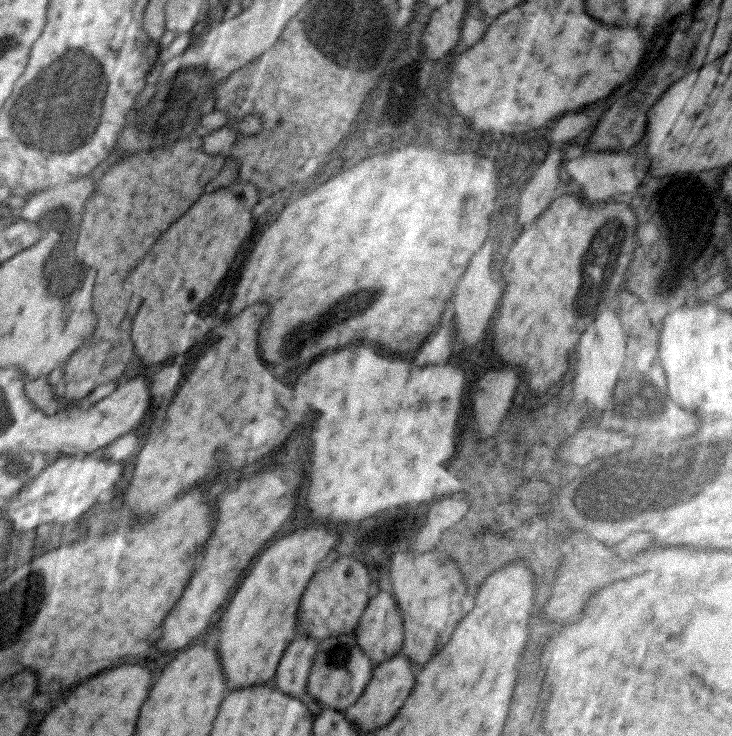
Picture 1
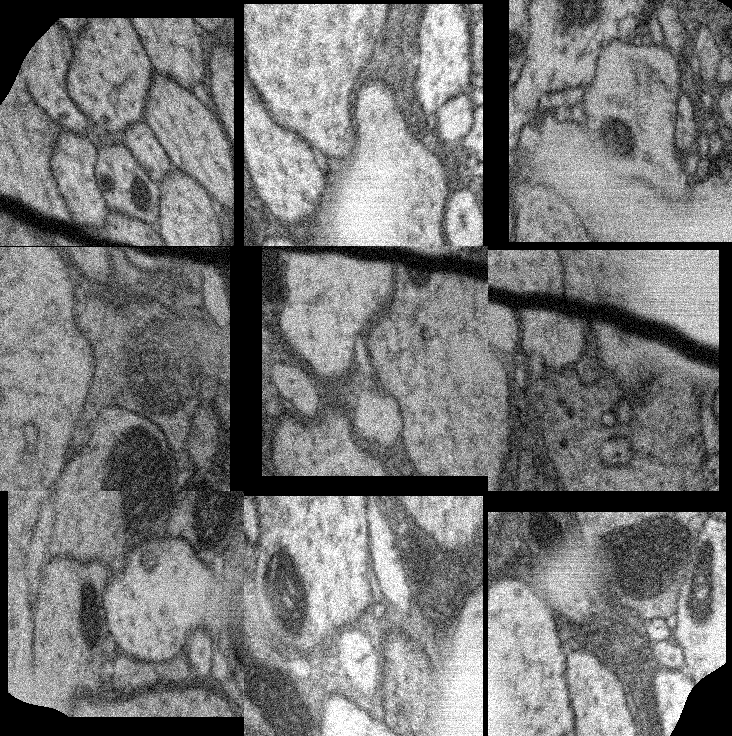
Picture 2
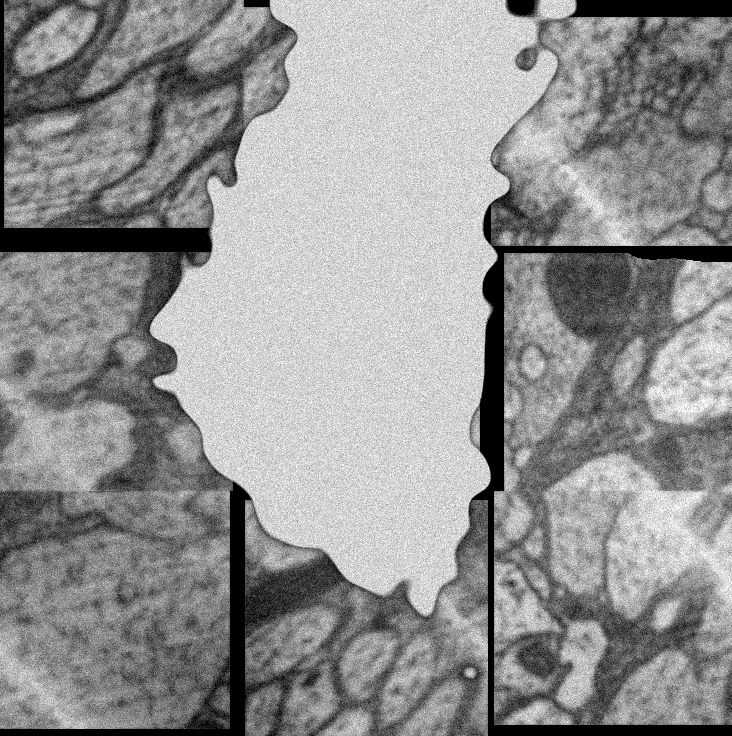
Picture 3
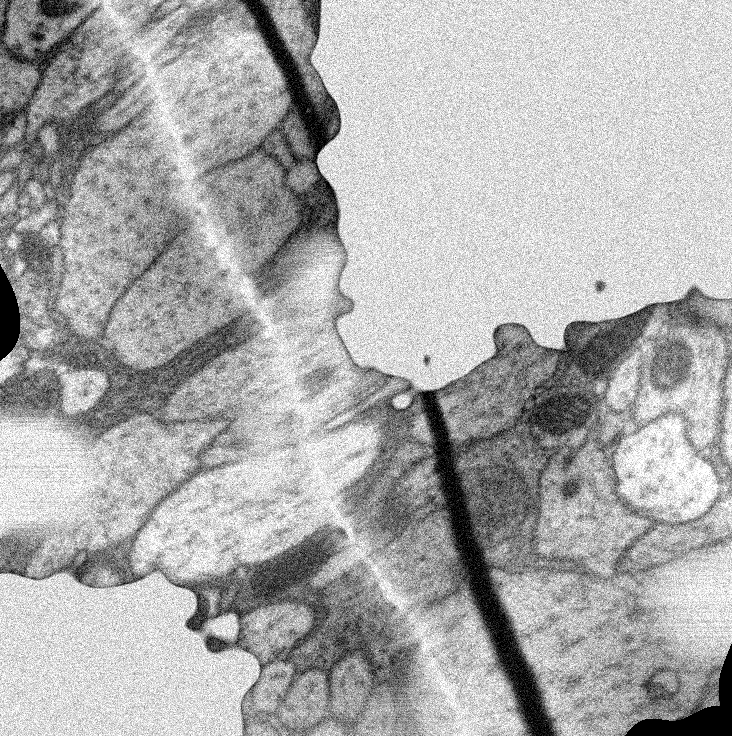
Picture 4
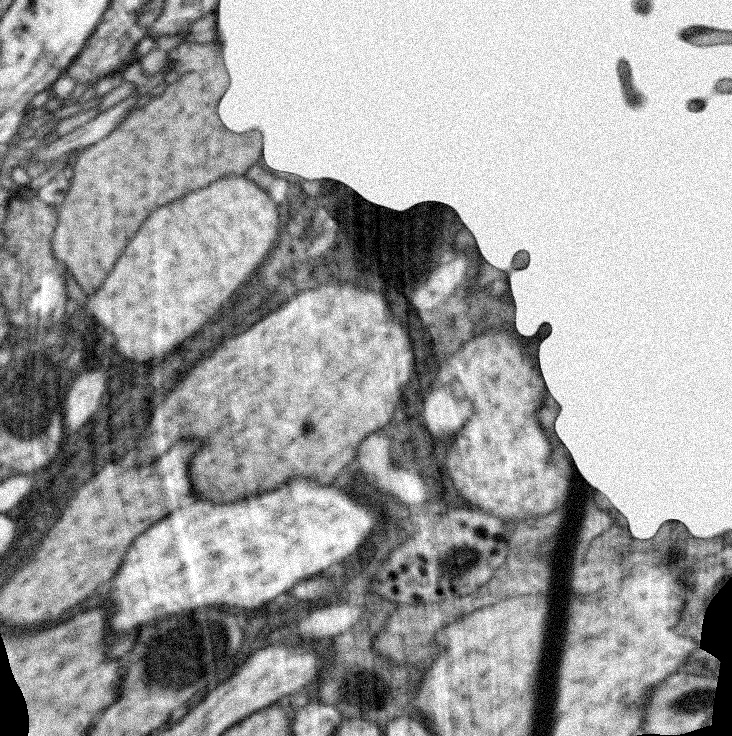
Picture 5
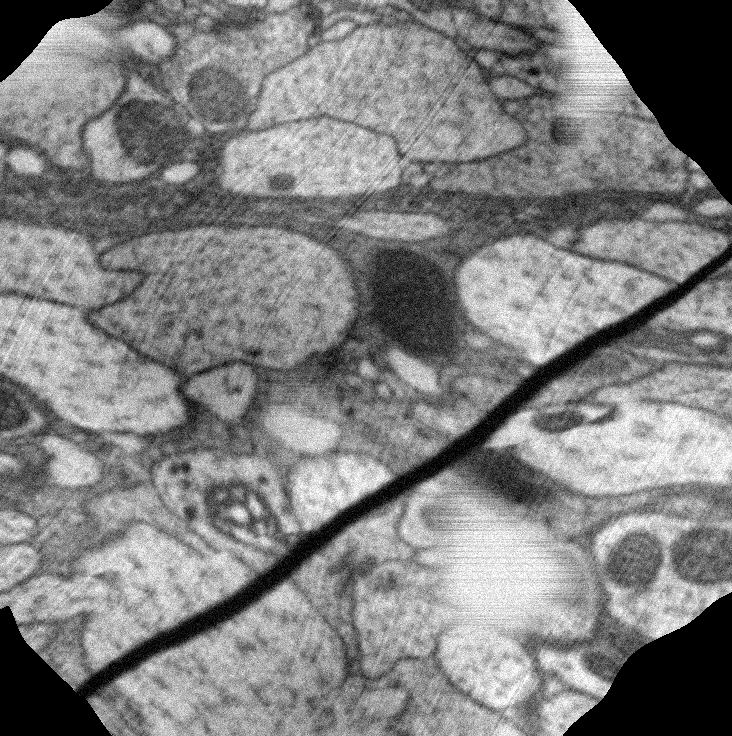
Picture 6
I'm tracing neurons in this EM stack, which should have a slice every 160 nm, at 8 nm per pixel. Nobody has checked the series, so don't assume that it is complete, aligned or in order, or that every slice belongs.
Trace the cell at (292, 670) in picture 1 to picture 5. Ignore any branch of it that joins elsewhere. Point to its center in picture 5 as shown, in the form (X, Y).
(312, 728)

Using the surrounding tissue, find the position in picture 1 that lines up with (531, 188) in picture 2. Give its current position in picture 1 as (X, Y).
(138, 354)

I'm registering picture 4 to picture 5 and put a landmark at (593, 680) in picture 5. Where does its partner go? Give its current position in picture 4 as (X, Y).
(586, 679)

